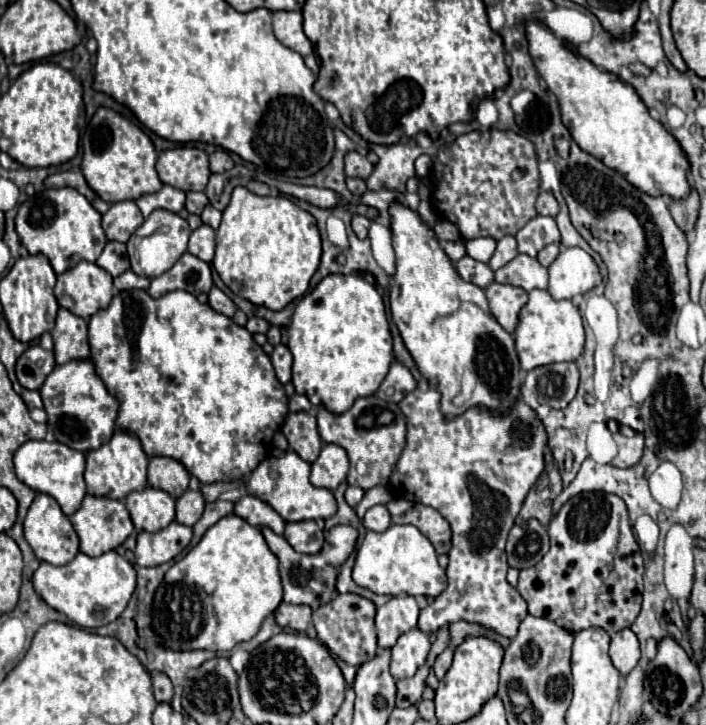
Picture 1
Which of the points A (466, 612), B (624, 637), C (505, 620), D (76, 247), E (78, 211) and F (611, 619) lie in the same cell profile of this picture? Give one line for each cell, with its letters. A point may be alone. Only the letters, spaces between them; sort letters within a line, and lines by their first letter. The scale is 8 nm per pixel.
A C
B
D E
F

